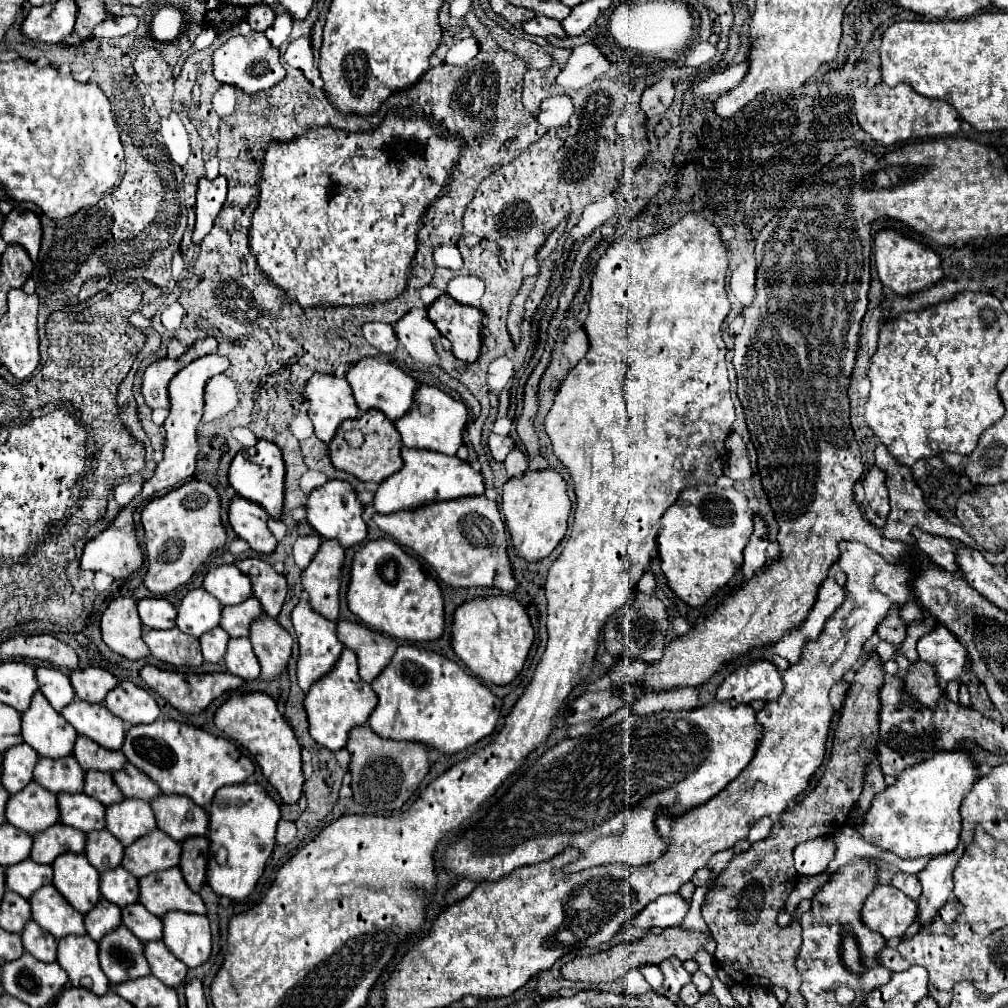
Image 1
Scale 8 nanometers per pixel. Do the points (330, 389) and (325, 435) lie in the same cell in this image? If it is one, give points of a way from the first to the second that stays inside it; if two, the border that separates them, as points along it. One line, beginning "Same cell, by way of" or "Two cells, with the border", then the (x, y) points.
Same cell, by way of (324, 423)

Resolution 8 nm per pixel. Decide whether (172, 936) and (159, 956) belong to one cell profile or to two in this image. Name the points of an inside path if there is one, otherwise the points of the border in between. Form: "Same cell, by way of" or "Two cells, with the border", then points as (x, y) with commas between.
Two cells, with the border (162, 940), (166, 948), (179, 961), (185, 963), (188, 968)

